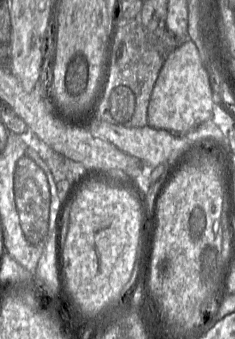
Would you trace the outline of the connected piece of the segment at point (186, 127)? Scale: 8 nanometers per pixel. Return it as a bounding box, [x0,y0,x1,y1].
[148,41,213,133]

